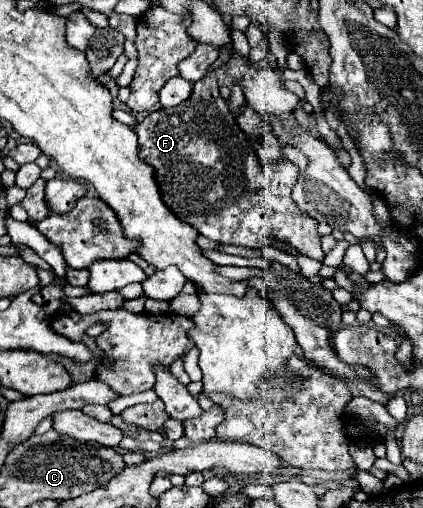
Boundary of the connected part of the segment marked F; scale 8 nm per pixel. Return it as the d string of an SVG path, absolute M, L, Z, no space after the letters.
M225 50L219 54L213 70L193 86L187 102L175 108L159 108L135 126L139 154L155 168L167 208L209 240L257 248L257 234L263 230L321 262L325 254L317 232L319 222L291 200L291 188L299 176L297 166L283 160L279 168L265 170L247 136L229 114L227 100L219 94L215 68L223 66L227 56Z

